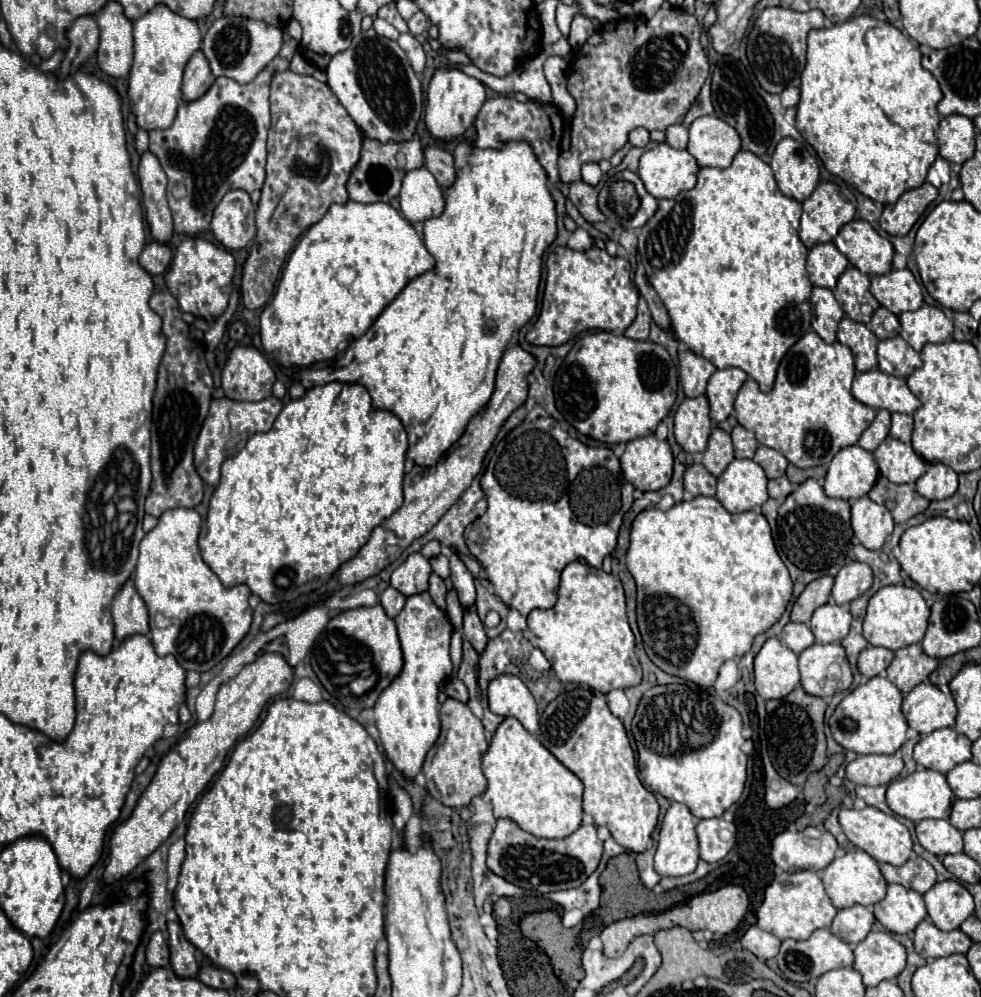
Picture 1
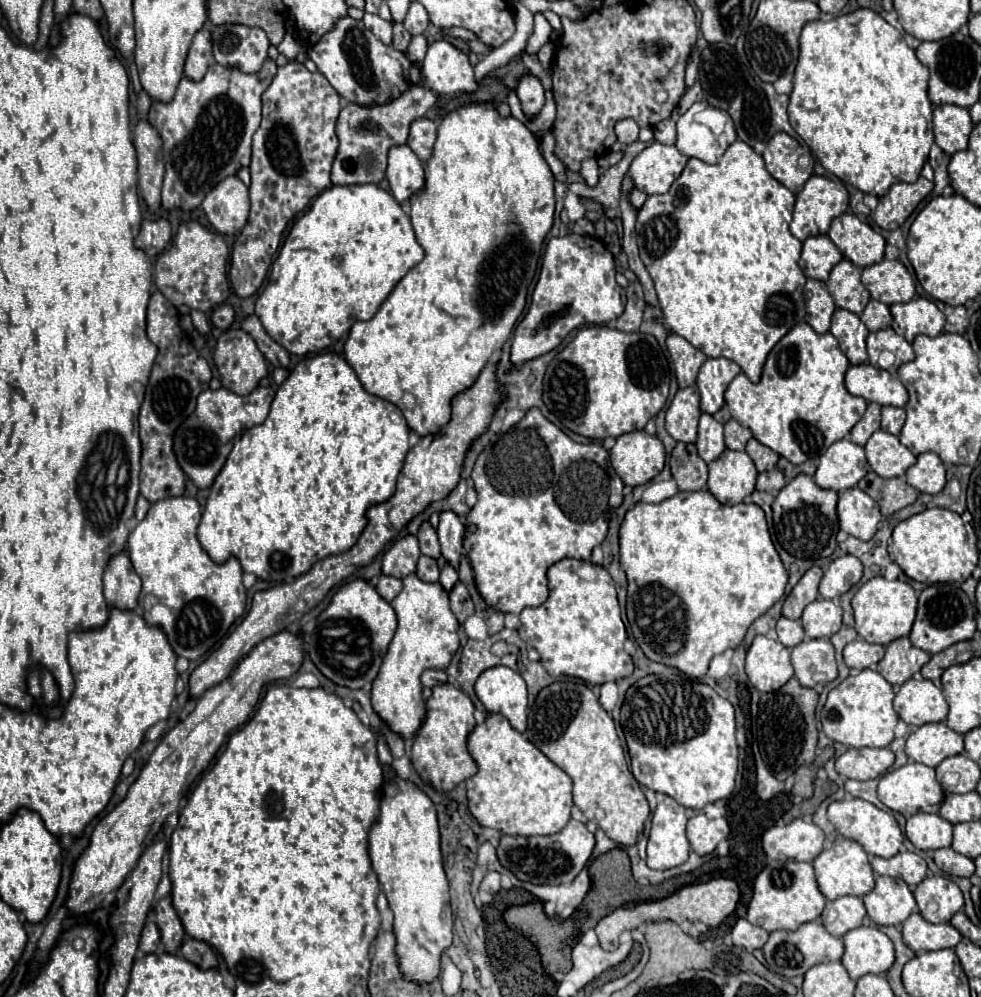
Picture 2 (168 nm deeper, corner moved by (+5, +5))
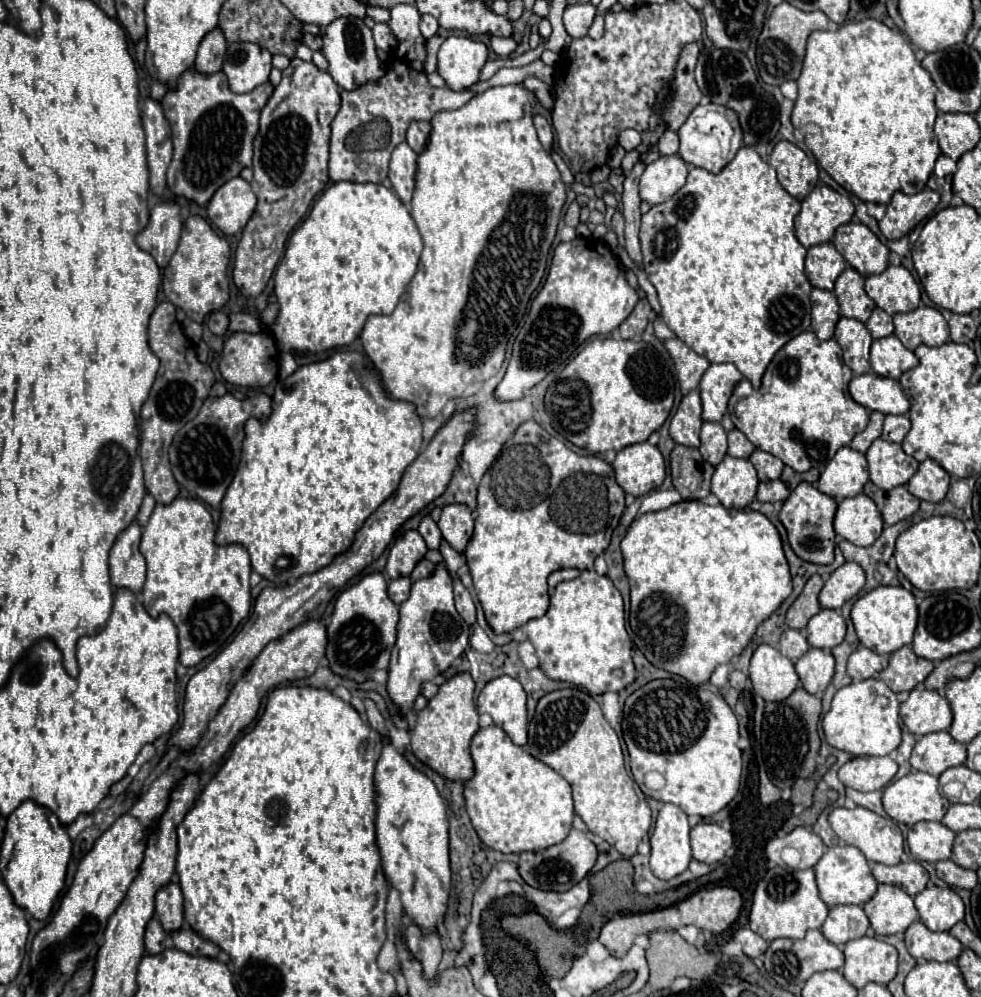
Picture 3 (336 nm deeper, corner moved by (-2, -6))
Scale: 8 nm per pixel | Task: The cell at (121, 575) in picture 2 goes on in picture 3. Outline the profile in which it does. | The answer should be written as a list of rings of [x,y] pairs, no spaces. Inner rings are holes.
[[[132,522],[110,550],[110,580],[116,588],[140,594],[146,582],[146,562],[138,550],[142,528]]]

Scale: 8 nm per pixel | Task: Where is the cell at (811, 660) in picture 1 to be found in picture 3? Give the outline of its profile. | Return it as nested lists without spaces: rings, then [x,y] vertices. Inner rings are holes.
[[[808,650],[796,662],[796,672],[800,676],[800,684],[804,686],[804,690],[810,694],[822,694],[834,678],[834,664],[834,656],[828,650]]]

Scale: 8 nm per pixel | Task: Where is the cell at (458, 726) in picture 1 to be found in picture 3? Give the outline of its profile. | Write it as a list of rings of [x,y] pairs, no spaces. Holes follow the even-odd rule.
[[[456,674],[444,682],[428,706],[418,712],[416,728],[410,730],[414,756],[452,782],[468,782],[474,776],[470,740],[478,732],[478,710],[474,704],[474,680],[470,674]]]

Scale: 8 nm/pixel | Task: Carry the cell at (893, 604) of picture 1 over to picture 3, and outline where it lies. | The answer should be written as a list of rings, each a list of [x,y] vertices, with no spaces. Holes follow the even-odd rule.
[[[878,586],[854,602],[852,622],[856,628],[858,640],[866,648],[878,654],[892,654],[898,648],[912,644],[912,636],[918,622],[918,606],[916,606],[914,594],[902,586]]]

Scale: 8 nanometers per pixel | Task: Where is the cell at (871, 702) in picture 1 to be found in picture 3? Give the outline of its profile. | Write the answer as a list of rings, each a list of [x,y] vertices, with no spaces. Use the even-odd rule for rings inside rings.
[[[878,678],[852,682],[832,698],[832,708],[822,720],[826,742],[852,756],[888,756],[902,742],[896,694]]]

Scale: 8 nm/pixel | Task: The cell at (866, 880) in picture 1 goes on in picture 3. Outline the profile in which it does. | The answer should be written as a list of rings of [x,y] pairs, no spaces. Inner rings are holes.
[[[834,846],[828,848],[820,862],[814,866],[816,870],[816,884],[820,890],[820,898],[828,908],[838,904],[866,904],[878,890],[878,882],[872,876],[870,864],[864,854],[854,846]]]

